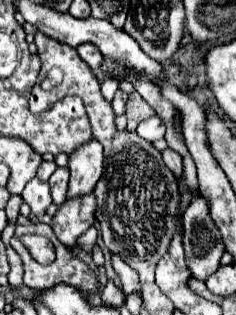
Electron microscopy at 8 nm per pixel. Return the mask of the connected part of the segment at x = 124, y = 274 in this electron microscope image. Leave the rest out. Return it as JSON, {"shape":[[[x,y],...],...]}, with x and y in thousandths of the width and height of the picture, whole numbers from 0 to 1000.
{"shape":[[[466,806],[466,813],[475,813],[475,844],[483,844],[483,857],[492,857],[492,870],[500,870],[508,895],[517,895],[517,921],[525,921],[534,933],[593,921],[585,870],[576,870],[551,844],[534,844],[508,813],[492,813],[492,806]]]}

